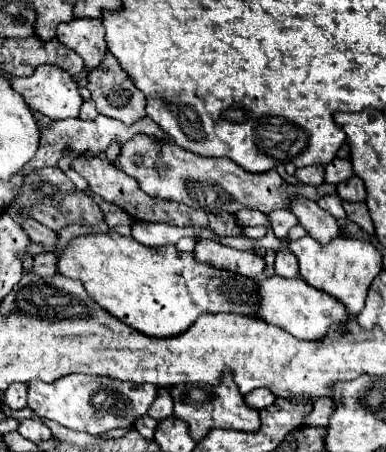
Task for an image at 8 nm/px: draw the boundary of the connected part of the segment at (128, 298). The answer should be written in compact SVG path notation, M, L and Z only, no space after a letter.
M116 231L74 237L58 255L56 261L58 275L80 279L84 283L86 293L94 299L104 311L110 311L122 323L142 331L144 335L154 337L172 337L182 333L182 329L190 327L202 313L240 313L256 317L256 281L240 275L232 275L228 271L206 267L204 263L194 261L192 253L180 253L174 245L166 247L146 247L134 237L122 237Z

